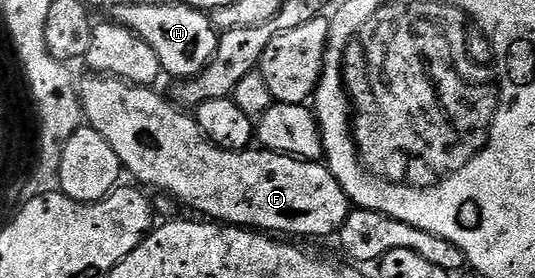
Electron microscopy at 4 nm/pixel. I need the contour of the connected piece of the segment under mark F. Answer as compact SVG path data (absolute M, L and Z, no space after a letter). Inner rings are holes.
M89 77L93 79L80 80L79 90L81 96L81 105L84 111L84 122L88 126L93 127L99 133L103 133L103 137L107 141L107 145L111 145L111 149L115 149L115 153L119 157L122 168L126 172L129 171L138 179L138 184L144 185L146 188L158 187L161 193L172 197L178 204L190 203L197 211L202 211L202 216L208 217L213 221L220 221L226 225L236 225L246 229L257 228L265 233L281 233L277 231L286 231L289 235L329 235L340 232L343 221L347 221L351 210L351 204L347 193L339 185L339 181L331 174L328 166L321 161L310 161L307 159L294 159L292 155L280 155L277 151L266 151L264 149L246 149L244 151L228 151L222 147L217 147L209 142L209 138L201 132L201 126L198 125L196 118L192 114L186 113L180 106L174 105L168 98L164 99L161 95L153 92L152 86L138 87L131 83L126 83L124 79L114 79L112 77Z

